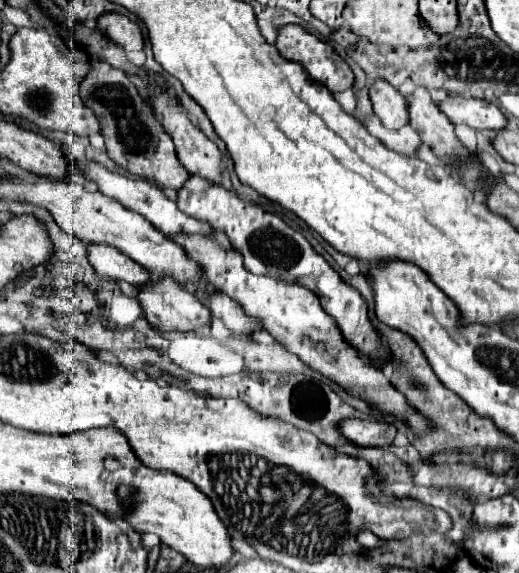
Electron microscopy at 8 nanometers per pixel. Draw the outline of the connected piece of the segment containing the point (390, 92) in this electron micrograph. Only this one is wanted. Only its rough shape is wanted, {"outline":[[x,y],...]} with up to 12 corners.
{"outline":[[386,80],[370,86],[386,128],[408,124],[406,98]]}

